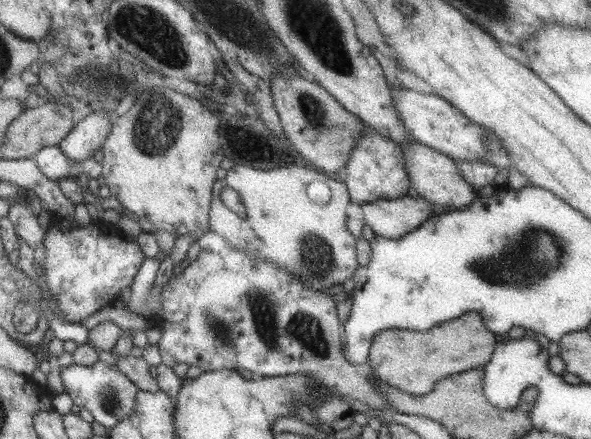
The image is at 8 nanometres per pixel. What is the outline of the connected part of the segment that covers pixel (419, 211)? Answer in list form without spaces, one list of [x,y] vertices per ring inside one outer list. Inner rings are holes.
[[[401,196],[360,204],[365,230],[370,235],[397,239],[419,227],[437,207],[425,198]]]

